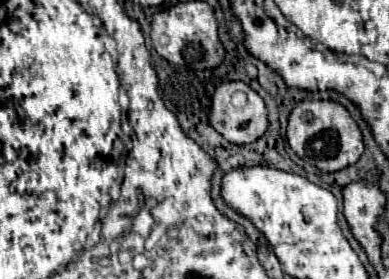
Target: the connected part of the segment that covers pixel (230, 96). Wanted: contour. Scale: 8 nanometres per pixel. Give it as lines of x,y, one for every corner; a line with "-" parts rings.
231,81
231,83
221,83
215,89
213,103
211,103
211,125
231,143
243,145
243,143
253,143
257,141
265,131
267,131
267,107
265,101
259,97
257,91
253,91
247,83
243,81

